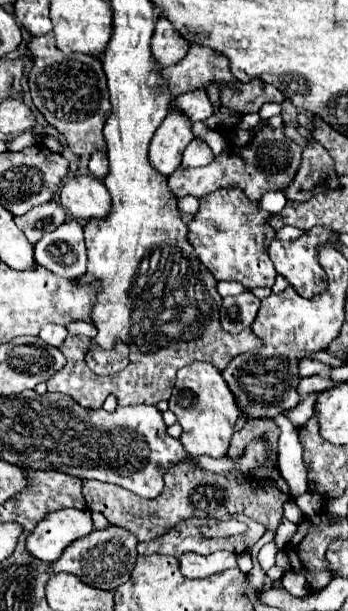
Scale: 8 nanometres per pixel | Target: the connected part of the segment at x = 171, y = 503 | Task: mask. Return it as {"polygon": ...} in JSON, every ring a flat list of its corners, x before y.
{"polygon":[[263,418,245,420,245,426,233,434,227,456,239,456,245,450,245,444,259,436,265,436,269,440,273,454,271,454,271,460,267,462,267,466,251,472,247,478,241,474,235,474,235,472,213,474,213,472,199,470,199,468,191,466,189,462,179,462,177,466,171,466,171,470,167,470,165,488,159,494,159,498,153,498,153,500,145,500,115,484,105,484,99,480,85,480,83,496,85,496,87,508,91,512,101,512,111,524,129,530,131,534,135,534,135,538,139,542,149,542,149,540,161,536,163,532,171,530,171,526,175,526,177,522,193,518,197,514,197,508,201,508,201,518,221,520,223,514,245,514,253,522,259,522,265,528,275,530,283,518,283,502,289,500,287,484,281,478,279,468,277,468,279,428,275,426,273,420,263,420]]}

